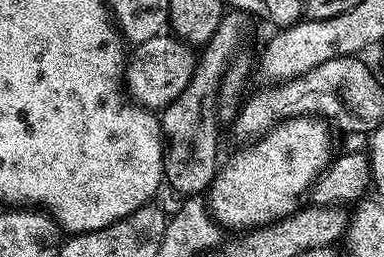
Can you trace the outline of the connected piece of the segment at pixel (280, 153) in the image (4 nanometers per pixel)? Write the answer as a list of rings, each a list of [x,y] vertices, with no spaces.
[[[317,115],[288,117],[222,164],[207,190],[210,214],[229,231],[252,231],[291,215],[335,157],[330,126]]]

